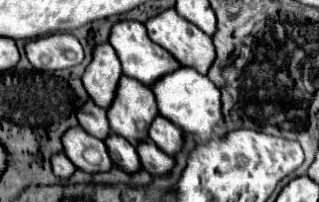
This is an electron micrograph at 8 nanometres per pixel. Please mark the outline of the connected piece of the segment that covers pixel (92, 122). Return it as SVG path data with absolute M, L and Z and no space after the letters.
M89 100L89 102L83 104L81 110L77 112L77 120L79 120L81 128L83 128L87 134L91 134L91 136L95 136L95 138L99 138L99 140L107 140L107 136L109 136L111 130L109 130L109 122L107 122L107 116L105 116L105 110L103 110L103 108L95 106L95 104Z

